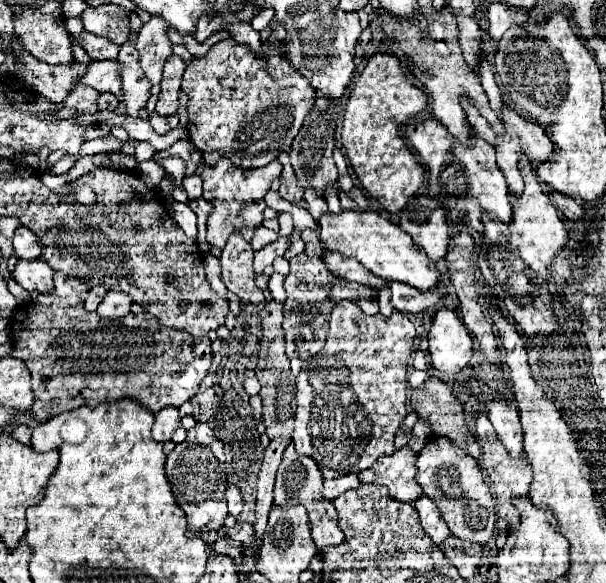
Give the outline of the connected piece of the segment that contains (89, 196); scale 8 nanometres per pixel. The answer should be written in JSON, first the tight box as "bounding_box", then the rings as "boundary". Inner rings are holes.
{"bounding_box":[67,182,97,206],"boundary":[[[67,182],[73,188],[73,196],[79,204],[83,206],[95,206],[97,204],[97,194],[89,186],[75,186],[73,182]]]}

